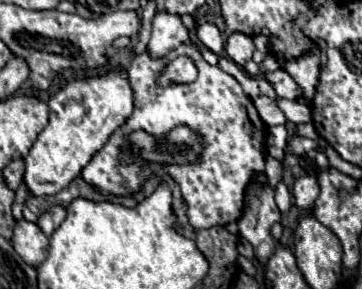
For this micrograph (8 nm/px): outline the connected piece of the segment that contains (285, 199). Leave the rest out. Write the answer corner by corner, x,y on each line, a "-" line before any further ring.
285,183
277,185
277,189
275,189
275,203
277,203
277,207
279,207
281,213
289,211
289,207
291,207
291,193
285,187

